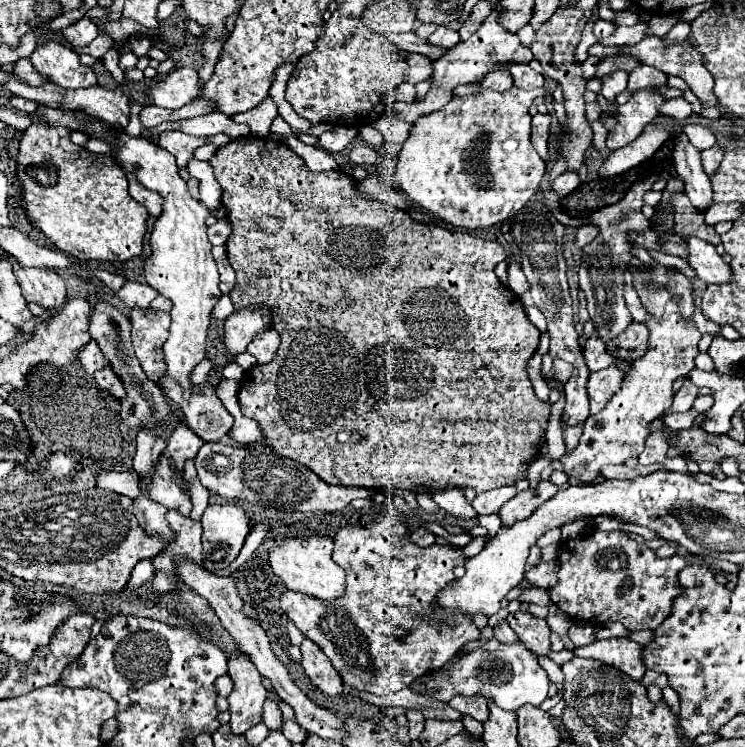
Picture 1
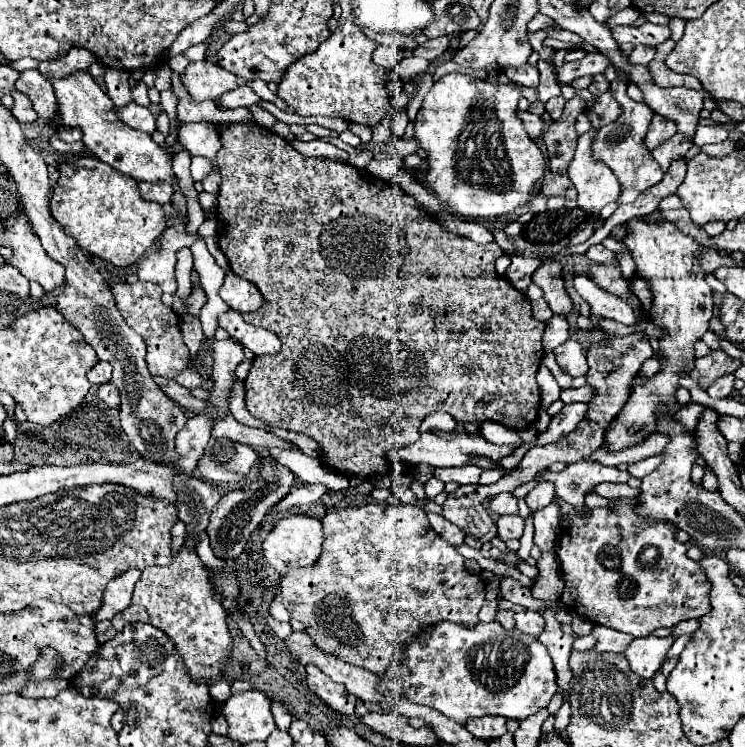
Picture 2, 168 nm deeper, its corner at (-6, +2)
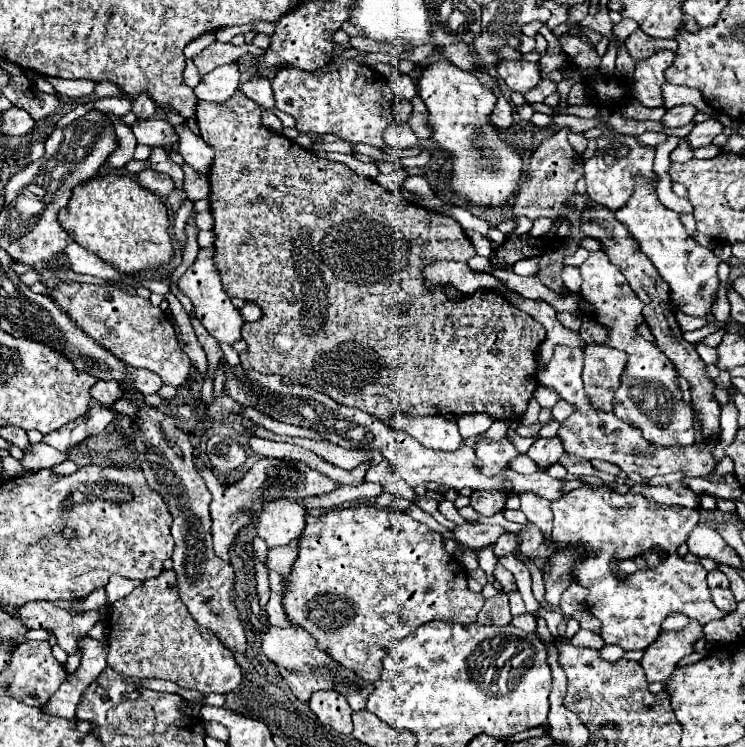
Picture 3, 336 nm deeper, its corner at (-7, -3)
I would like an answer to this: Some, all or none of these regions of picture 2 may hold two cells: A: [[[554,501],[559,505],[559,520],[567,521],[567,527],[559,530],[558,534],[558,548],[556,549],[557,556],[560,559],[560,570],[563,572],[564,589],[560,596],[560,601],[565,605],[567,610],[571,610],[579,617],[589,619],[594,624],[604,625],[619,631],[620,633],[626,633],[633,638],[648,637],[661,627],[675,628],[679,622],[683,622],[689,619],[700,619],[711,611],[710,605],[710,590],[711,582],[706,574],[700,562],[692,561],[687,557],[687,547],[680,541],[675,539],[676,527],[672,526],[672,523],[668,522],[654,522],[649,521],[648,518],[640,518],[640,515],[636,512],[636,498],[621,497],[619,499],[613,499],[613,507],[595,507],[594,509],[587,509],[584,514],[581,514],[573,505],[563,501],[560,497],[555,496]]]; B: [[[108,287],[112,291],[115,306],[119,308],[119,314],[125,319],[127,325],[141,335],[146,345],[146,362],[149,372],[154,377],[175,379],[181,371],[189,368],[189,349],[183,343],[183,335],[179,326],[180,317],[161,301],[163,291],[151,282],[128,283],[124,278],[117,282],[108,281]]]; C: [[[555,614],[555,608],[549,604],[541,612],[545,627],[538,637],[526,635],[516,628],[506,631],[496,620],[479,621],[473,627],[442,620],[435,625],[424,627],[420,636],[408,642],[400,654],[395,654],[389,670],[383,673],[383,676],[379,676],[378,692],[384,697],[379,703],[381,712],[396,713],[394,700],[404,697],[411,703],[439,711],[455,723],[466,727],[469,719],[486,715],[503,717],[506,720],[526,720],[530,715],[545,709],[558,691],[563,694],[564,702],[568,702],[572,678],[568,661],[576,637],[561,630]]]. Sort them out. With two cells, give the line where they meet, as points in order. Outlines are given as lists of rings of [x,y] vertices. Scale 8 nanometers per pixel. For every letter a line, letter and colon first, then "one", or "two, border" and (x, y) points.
A: one
B: one
C: two, border (536, 637), (546, 648), (550, 657), (558, 690)

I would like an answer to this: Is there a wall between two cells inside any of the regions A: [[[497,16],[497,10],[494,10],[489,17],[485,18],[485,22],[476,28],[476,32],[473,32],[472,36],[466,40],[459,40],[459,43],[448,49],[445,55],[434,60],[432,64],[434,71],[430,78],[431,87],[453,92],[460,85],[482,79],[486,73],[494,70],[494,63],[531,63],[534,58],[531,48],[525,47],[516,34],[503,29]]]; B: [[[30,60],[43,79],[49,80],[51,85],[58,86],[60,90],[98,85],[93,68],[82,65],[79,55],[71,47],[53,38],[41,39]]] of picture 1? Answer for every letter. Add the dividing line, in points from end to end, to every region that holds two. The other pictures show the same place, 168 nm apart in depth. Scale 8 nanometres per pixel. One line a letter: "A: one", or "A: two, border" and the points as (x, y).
A: one
B: one

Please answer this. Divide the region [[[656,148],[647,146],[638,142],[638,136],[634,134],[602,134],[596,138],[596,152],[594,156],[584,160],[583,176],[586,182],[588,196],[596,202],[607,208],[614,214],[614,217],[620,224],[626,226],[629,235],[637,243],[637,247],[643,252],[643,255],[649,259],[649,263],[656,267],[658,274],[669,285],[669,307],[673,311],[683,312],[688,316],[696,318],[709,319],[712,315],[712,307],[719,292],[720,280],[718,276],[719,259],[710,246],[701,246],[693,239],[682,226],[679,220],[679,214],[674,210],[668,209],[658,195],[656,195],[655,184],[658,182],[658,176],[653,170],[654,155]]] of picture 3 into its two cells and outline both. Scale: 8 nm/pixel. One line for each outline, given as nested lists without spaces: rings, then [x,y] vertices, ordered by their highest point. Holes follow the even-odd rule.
[[[602,134],[596,138],[596,152],[594,156],[584,160],[583,176],[586,182],[588,196],[614,213],[624,206],[635,192],[636,180],[648,179],[654,184],[658,182],[658,176],[653,170],[656,148],[638,142],[638,136],[634,134]]]
[[[637,179],[632,197],[613,214],[620,224],[626,226],[637,247],[669,285],[669,307],[673,315],[683,312],[691,317],[709,319],[719,292],[720,260],[713,248],[701,246],[686,232],[679,214],[659,200],[655,184],[648,179]]]

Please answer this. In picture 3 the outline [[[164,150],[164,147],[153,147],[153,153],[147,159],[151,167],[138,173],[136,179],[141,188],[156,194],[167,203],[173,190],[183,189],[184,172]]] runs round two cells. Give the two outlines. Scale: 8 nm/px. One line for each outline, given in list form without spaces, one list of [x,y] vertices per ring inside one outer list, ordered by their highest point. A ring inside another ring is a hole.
[[[153,147],[153,153],[147,160],[151,163],[153,170],[166,173],[172,178],[175,189],[183,189],[184,172],[177,163],[172,162],[172,159],[164,150],[164,147]]]
[[[152,167],[138,173],[136,179],[140,183],[141,188],[152,192],[152,194],[156,194],[165,203],[167,203],[173,190],[175,190],[172,178],[166,173],[153,170]]]

